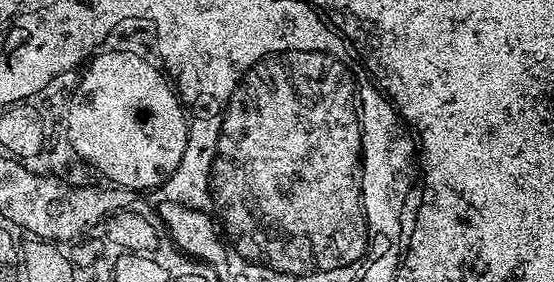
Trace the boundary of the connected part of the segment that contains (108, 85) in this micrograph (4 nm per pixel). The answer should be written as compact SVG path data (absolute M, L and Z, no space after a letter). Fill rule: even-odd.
M105 55L105 59L97 59L93 71L85 75L86 82L81 83L81 91L77 91L77 99L73 99L73 111L69 111L69 135L77 151L85 155L85 159L93 159L105 175L113 175L117 183L129 183L129 187L150 187L165 179L165 175L174 175L183 161L183 153L187 149L189 130L187 123L181 123L181 111L177 111L177 103L173 103L173 95L161 83L160 77L152 69L143 69L135 74L134 64L129 63L129 55ZM113 71L121 71L113 79Z

